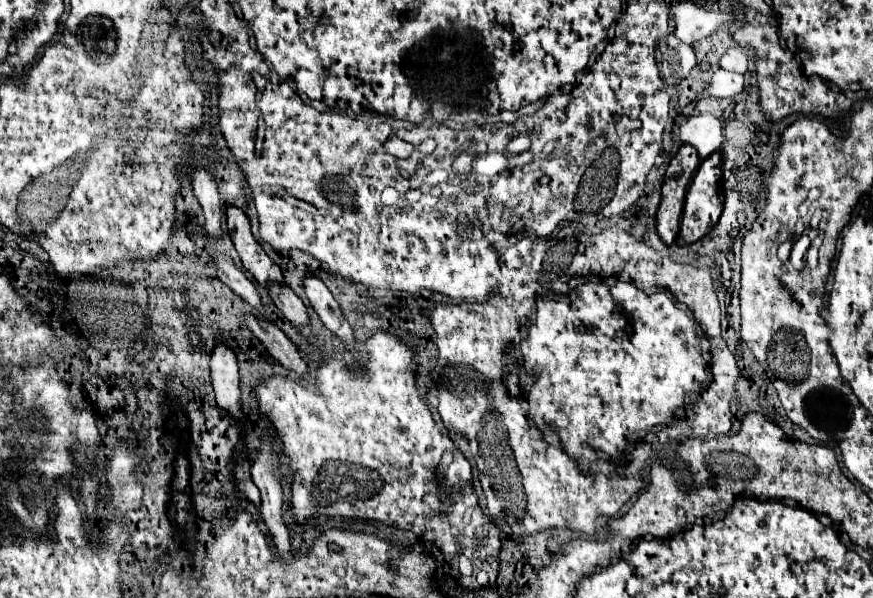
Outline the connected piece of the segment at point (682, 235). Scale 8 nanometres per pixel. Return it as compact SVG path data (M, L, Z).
M713 153L709 155L697 169L689 191L687 191L687 199L685 199L685 209L683 209L683 217L681 217L681 229L677 235L677 243L679 245L689 245L695 243L697 239L701 239L703 235L707 235L711 231L711 227L719 221L719 215L723 211L723 175L721 175L721 165L723 165L723 157L721 153Z

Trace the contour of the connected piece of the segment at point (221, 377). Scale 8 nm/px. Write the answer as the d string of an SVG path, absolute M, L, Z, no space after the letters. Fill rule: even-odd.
M217 345L211 355L211 381L217 405L243 423L239 407L239 373L235 353L227 345Z

